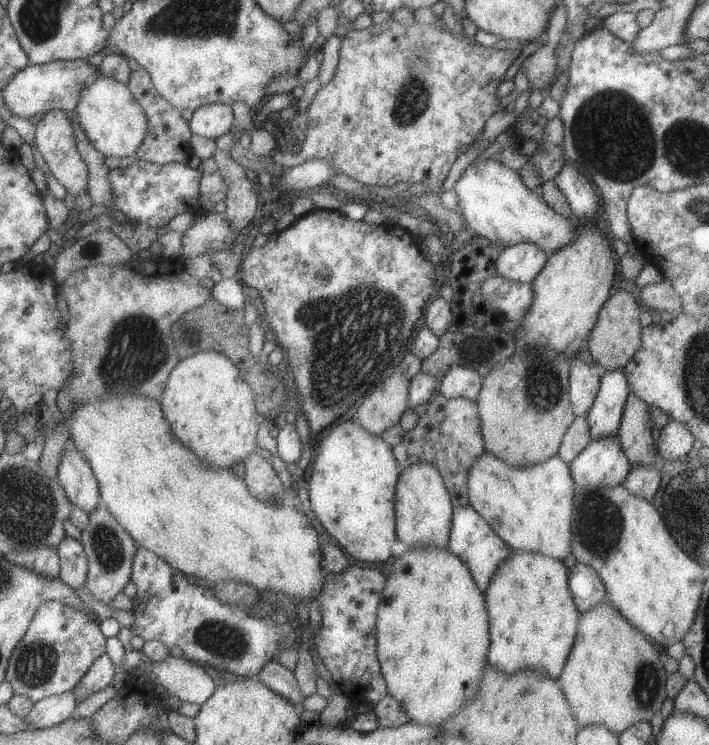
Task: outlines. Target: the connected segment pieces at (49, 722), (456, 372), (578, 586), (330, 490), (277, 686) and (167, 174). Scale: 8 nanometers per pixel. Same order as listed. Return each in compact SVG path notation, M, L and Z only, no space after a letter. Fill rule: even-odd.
M72 691L50 695L35 702L25 719L34 729L50 728L70 719L76 706L76 698Z
M452 364L442 378L439 390L446 398L468 398L477 402L483 378L472 368Z
M577 563L569 570L569 586L580 614L592 610L600 602L610 602L605 584L591 566Z
M351 418L333 426L328 436L319 438L317 450L313 453L311 461L308 490L310 508L318 517L328 534L340 544L354 560L368 562L368 564L385 563L392 557L392 545L397 536L396 510L396 484L400 478L399 464L394 456L393 447L381 436L370 434L357 420Z
M278 661L268 662L262 670L258 678L266 685L276 692L283 696L294 706L297 710L297 713L300 715L304 712L304 700L306 696L302 694L298 682L296 682L295 674L288 670L283 664L280 664Z
M138 159L126 168L110 169L108 180L114 192L115 208L143 227L158 228L167 226L178 214L203 212L199 203L201 176L200 168L194 169L184 163L161 165Z

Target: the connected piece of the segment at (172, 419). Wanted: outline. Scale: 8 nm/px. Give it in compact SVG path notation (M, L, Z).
M209 350L180 359L178 366L168 377L160 403L166 420L180 442L190 452L194 450L202 460L208 460L208 464L214 468L220 466L231 470L234 465L244 462L252 452L259 451L257 434L263 417L257 411L256 394L250 388L250 384L242 378L237 365L225 354Z

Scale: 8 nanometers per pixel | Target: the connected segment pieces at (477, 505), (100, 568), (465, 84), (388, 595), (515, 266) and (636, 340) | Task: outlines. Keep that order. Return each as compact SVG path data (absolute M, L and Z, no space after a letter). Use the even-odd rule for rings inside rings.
M484 451L468 472L470 505L509 547L516 552L534 552L560 562L572 554L575 485L569 464L558 455L536 466L514 468Z
M102 499L96 506L96 512L89 514L89 522L81 531L81 535L80 542L84 545L89 562L86 590L101 604L111 605L114 598L122 593L126 584L130 582L132 564L138 545L122 528L118 520L110 514Z
M394 19L364 30L352 28L342 39L336 74L310 102L308 131L300 152L282 154L278 163L295 167L306 160L326 160L337 173L374 186L424 184L440 196L442 184L458 158L460 146L473 145L482 136L486 121L497 111L496 90L506 71L521 52L486 48L468 34L457 38L444 26L428 26L416 21L411 26Z
M436 546L409 549L406 554L396 557L387 580L386 588L380 594L376 618L377 655L387 692L400 702L413 723L442 726L476 694L487 665L490 618L485 594L480 592L464 561L454 556L450 549Z
M532 242L503 249L496 262L496 274L514 282L532 283L546 266L549 255Z
M618 290L612 294L600 309L596 326L588 334L586 348L603 371L624 370L640 348L642 324L640 315L644 312L637 293Z

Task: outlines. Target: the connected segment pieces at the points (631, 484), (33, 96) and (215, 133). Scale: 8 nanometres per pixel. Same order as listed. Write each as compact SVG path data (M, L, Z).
M640 465L630 469L630 474L624 481L624 488L638 498L648 500L653 504L654 497L660 488L660 471L657 466Z
M57 60L48 64L28 65L16 73L8 86L2 91L6 108L23 118L32 118L35 114L46 114L52 109L60 109L65 113L74 112L80 102L80 92L88 88L96 76L102 75L99 67L86 60Z
M210 103L193 112L188 126L193 135L198 135L208 140L215 140L229 132L234 126L234 114L227 104Z

